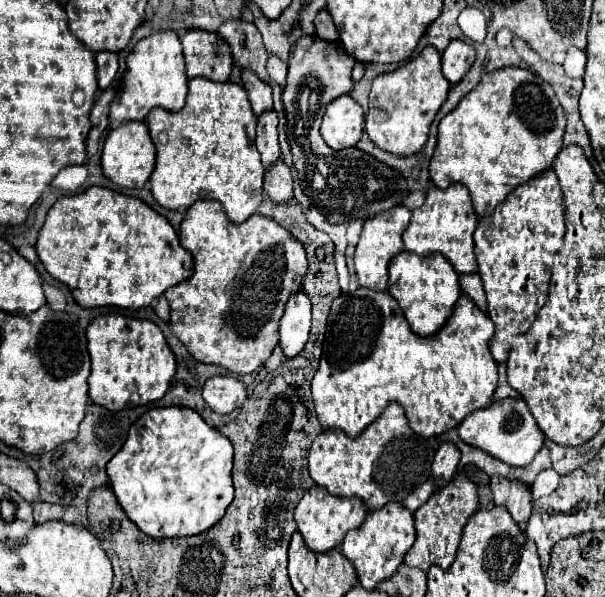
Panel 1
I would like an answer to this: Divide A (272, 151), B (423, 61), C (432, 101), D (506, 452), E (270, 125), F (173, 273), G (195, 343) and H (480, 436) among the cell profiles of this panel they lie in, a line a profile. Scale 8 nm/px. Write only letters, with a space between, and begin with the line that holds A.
A E
B C
D H
F
G

